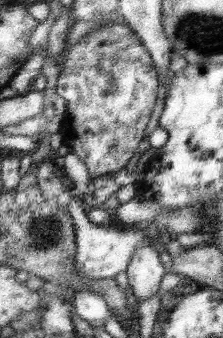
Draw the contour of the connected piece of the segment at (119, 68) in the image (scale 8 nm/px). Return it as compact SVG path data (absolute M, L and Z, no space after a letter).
M107 22L98 31L91 31L65 52L59 61L60 75L56 93L67 102L67 114L64 125L59 129L62 141L86 164L91 181L102 177L102 173L120 174L120 169L134 157L138 143L146 135L146 125L156 103L158 73L154 69L151 54L143 41L126 24Z

